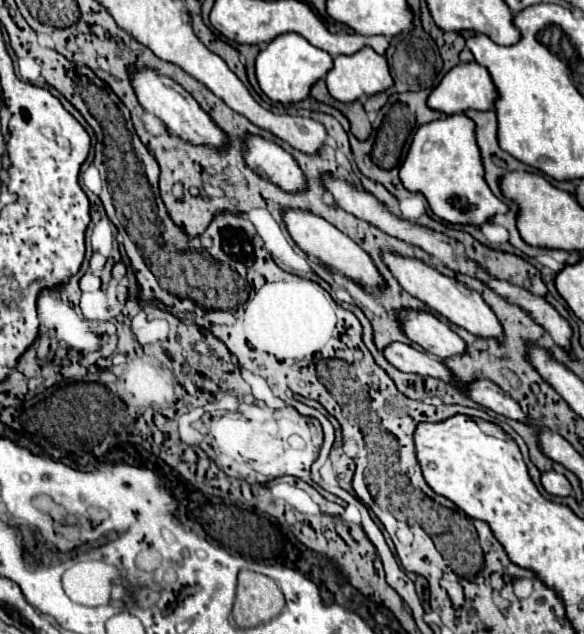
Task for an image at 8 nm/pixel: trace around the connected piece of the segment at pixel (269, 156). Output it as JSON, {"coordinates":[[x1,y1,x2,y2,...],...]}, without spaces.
{"coordinates":[[249,136,245,140,245,162,261,178,273,182,283,192,305,192,307,180,299,164,289,152,275,142,263,140,261,136]]}

